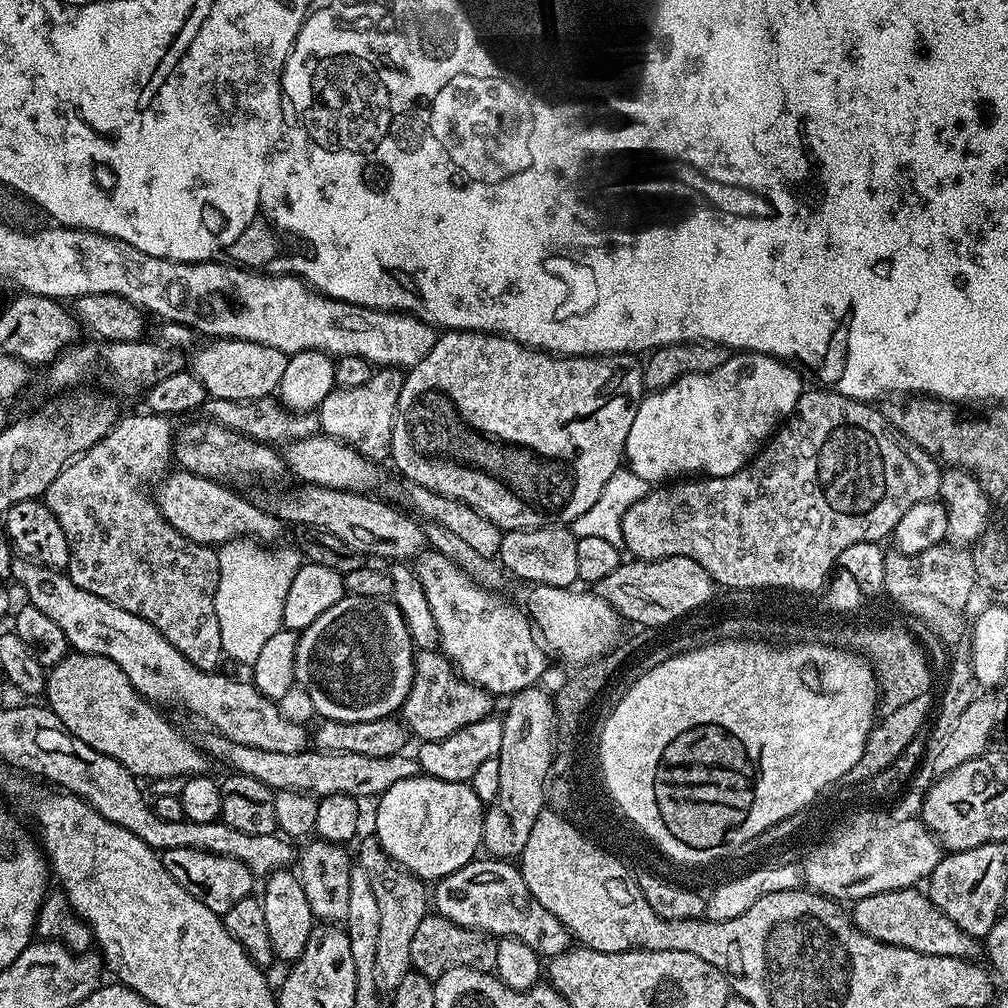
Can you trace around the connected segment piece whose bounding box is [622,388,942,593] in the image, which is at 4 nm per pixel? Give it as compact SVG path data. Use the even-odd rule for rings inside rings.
M816 388L801 392L796 408L792 415L776 429L771 440L757 452L750 464L729 476L709 476L707 478L688 478L683 482L672 482L667 486L656 486L643 496L622 518L622 534L624 535L623 547L629 548L631 555L637 560L666 559L672 555L685 555L704 567L717 585L725 584L725 589L753 590L752 588L789 588L792 592L819 593L825 587L830 573L837 567L836 560L842 550L849 549L855 543L870 543L883 541L883 536L891 537L896 530L896 523L914 506L923 500L931 500L940 491L940 477L942 468L937 461L932 459L921 448L917 448L912 441L899 432L888 421L879 407L871 403L846 398L841 392L829 390L823 392Z

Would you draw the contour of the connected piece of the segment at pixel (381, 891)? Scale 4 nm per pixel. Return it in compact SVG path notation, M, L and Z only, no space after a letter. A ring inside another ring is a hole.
M368 834L368 837L362 840L359 841L361 844L358 864L369 876L374 898L378 902L378 950L374 950L376 982L381 989L393 990L410 971L410 942L413 941L424 916L430 912L430 892L425 881L407 868L400 867L384 853L375 835Z

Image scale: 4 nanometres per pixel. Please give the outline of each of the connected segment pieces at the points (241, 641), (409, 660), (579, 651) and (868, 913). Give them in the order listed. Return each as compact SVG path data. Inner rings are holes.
M251 538L227 540L219 545L218 558L218 590L214 594L214 610L218 614L218 630L222 633L224 656L232 660L251 662L258 658L258 650L269 638L282 628L282 606L286 604L286 593L290 590L290 582L294 582L294 574L298 574L302 557L295 547L261 546Z
M345 594L318 622L299 633L296 642L295 683L306 686L310 702L314 702L316 716L342 722L382 720L399 713L410 694L416 669L416 652L395 600L391 598L362 597Z
M537 584L534 591L536 591L536 620L534 616L534 628L542 641L543 647L553 657L556 655L558 659L572 664L571 666L579 666L590 664L593 660L599 660L601 656L607 656L615 649L612 647L620 640L622 617L616 612L614 606L610 606L609 602L604 602L592 590L576 592L577 590L573 590L571 587L551 588L550 585Z
M919 887L899 888L893 892L870 894L866 898L855 901L854 923L867 936L881 940L883 944L893 944L899 948L918 950L922 954L935 956L958 956L976 958L981 955L982 944L977 937L966 934Z

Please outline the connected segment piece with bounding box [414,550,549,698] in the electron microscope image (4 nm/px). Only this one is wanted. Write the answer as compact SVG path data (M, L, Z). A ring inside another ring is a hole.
M425 551L415 561L414 571L422 582L422 590L426 590L426 602L430 602L430 610L434 613L440 635L439 651L451 660L453 668L465 680L469 680L471 684L477 684L479 688L484 688L496 698L500 696L508 698L541 683L540 675L547 670L549 657L534 635L534 628L529 617L527 620L514 605L507 604L500 596L495 596L492 593L495 591L477 582L460 565L443 556L441 552Z

